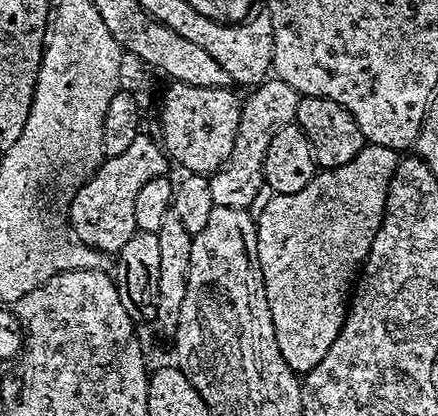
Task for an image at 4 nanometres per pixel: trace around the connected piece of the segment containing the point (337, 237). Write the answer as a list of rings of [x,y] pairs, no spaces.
[[[364,145],[361,153],[349,160],[349,164],[336,170],[316,173],[315,179],[301,188],[301,192],[271,196],[263,211],[257,214],[257,256],[261,260],[277,348],[281,348],[285,364],[289,364],[296,375],[306,375],[307,371],[321,364],[325,352],[329,352],[341,332],[343,322],[347,319],[353,283],[367,260],[367,254],[383,222],[387,189],[399,167],[399,160],[400,155],[396,151]]]

